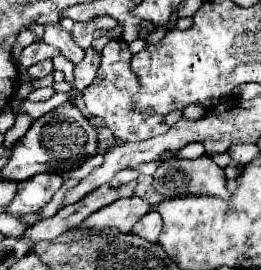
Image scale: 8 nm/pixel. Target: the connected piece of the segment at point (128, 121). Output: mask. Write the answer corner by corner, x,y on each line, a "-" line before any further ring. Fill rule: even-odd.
110,41
102,49
102,63
100,63
96,79
92,81
92,85
88,85
82,91
82,101
84,101
86,111
90,115
100,115
106,121
106,127
122,143
136,143
136,141
152,139
156,135
164,135
182,117
180,109
170,111
168,115
158,115
158,113
136,111
132,107
134,105
132,95
136,95
140,91
140,81
130,67
130,59
132,59
132,53
130,53
126,41

